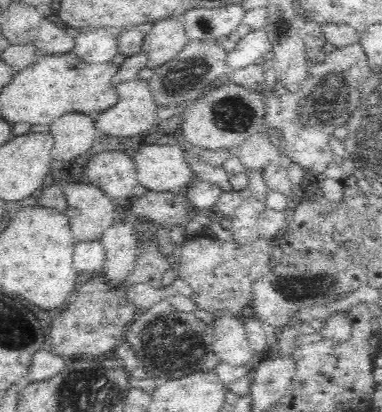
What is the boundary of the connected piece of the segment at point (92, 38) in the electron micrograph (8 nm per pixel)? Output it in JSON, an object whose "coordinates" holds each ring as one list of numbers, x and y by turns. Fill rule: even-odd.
{"coordinates":[[105,28,80,33,74,39,72,53,87,64,110,62,117,53,117,35,118,31]]}

